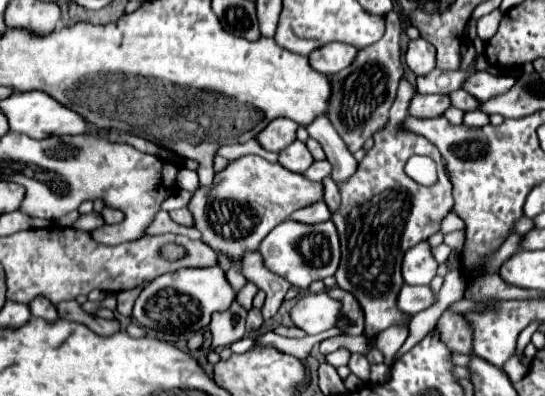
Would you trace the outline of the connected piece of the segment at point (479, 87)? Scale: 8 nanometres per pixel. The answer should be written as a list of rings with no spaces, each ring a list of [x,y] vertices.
[[[480,71],[480,73],[472,73],[464,83],[462,83],[462,89],[466,93],[470,93],[472,97],[476,97],[478,101],[484,101],[484,99],[490,99],[492,95],[500,95],[502,91],[508,91],[508,87],[512,87],[514,83],[514,77],[510,75],[492,75],[492,73],[486,73],[486,71]]]

